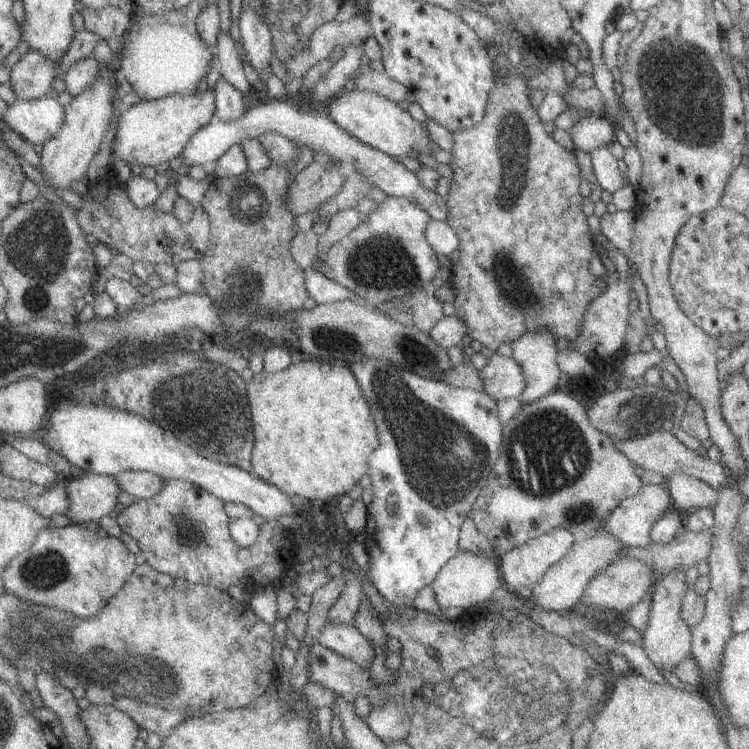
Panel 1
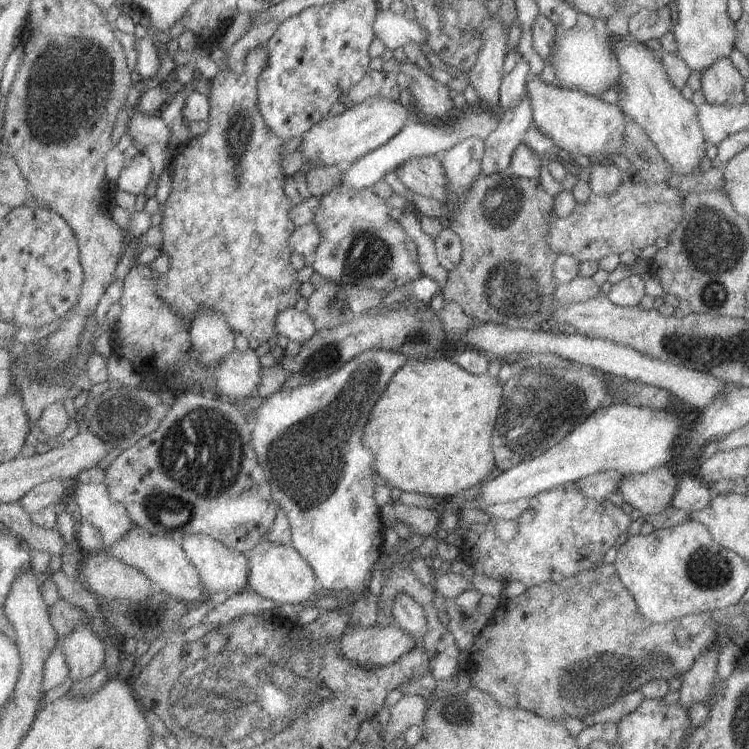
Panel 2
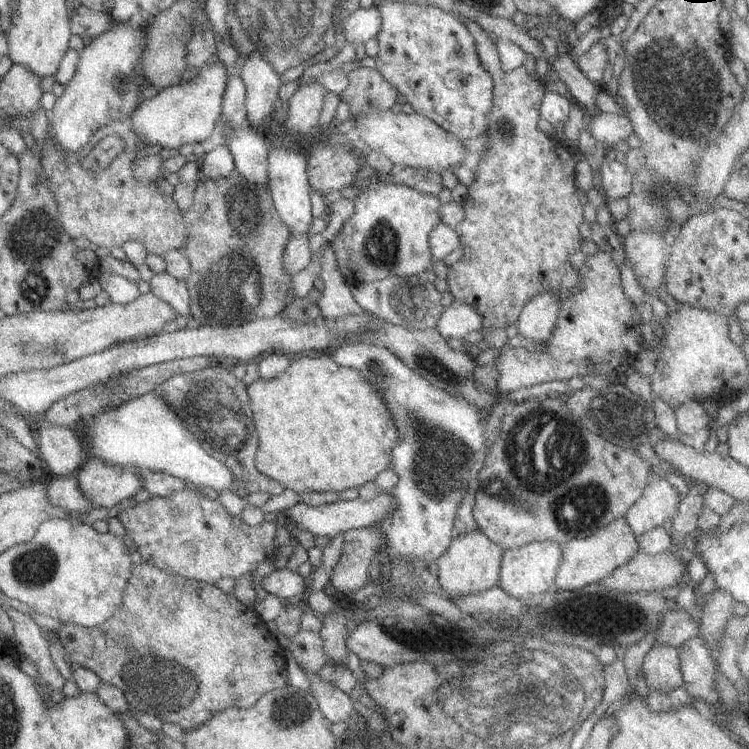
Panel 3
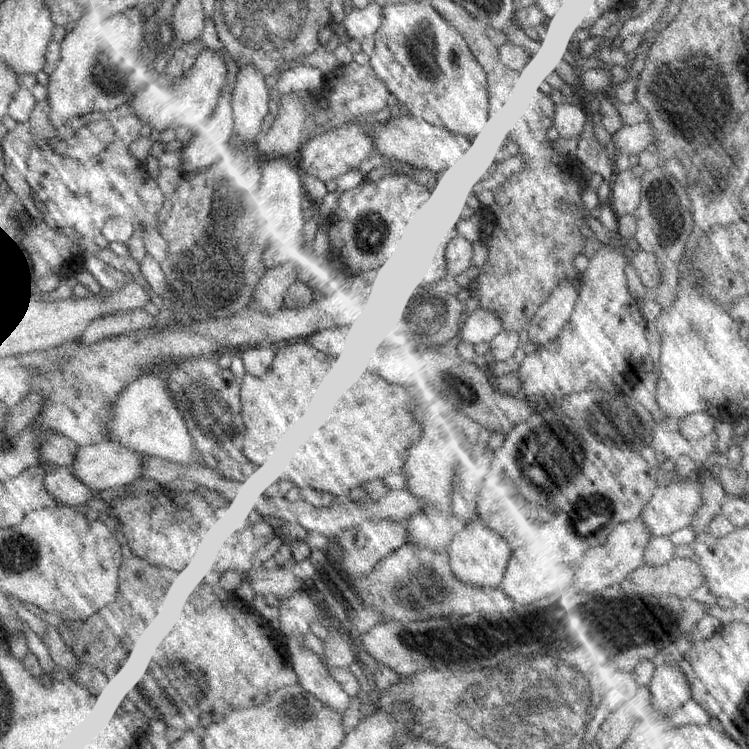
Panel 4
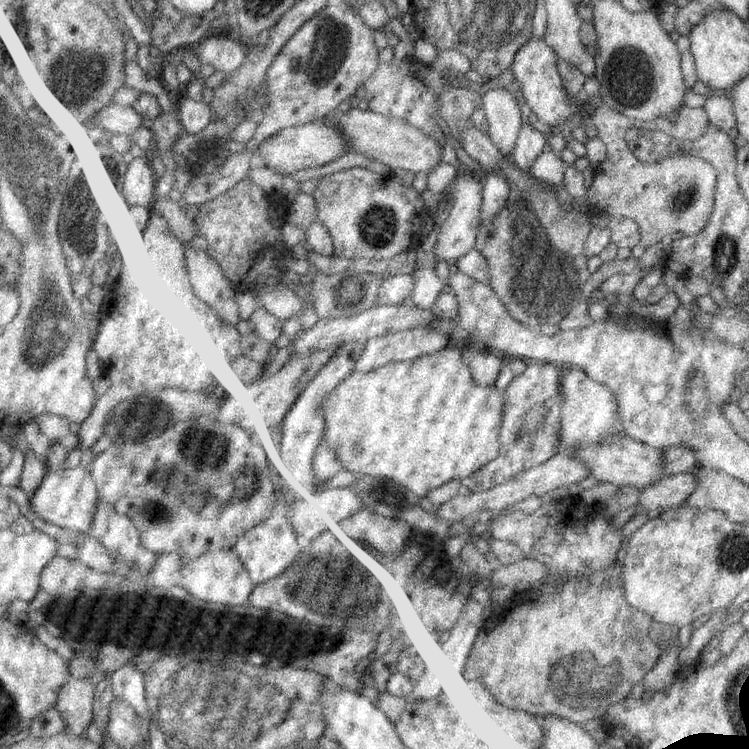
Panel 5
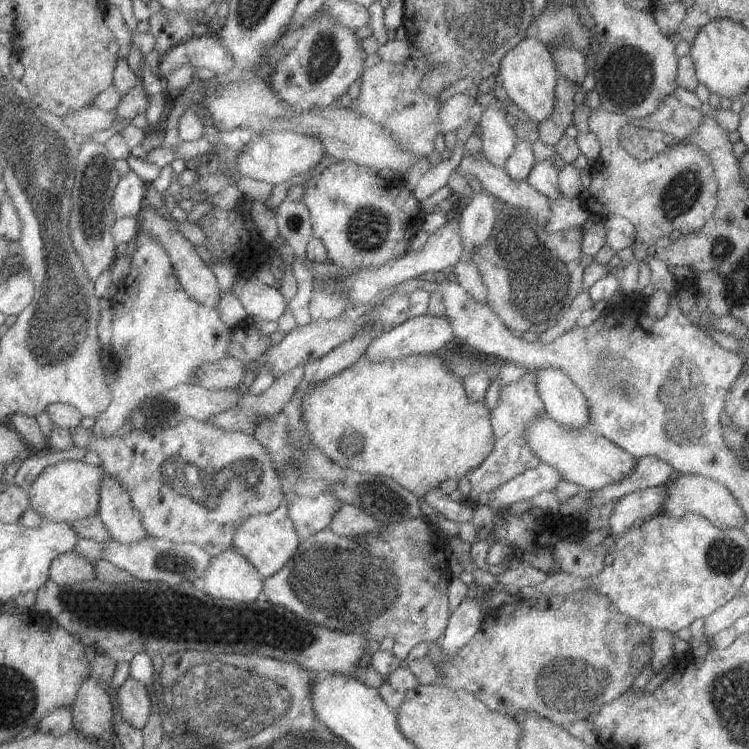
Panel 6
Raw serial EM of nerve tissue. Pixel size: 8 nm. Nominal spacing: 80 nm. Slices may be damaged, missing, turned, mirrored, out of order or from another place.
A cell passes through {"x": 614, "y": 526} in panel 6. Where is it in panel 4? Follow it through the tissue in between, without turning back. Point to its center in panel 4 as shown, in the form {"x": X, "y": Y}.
{"x": 61, "y": 482}

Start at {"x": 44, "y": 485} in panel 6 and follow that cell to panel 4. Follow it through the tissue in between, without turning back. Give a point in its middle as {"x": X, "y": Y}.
{"x": 670, "y": 507}

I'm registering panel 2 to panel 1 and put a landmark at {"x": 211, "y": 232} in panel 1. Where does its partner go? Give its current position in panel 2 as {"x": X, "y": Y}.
{"x": 537, "y": 232}

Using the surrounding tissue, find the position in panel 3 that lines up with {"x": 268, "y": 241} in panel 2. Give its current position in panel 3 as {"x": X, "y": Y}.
{"x": 480, "y": 241}

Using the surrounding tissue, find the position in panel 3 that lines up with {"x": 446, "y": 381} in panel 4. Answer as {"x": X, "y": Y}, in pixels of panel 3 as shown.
{"x": 434, "y": 370}

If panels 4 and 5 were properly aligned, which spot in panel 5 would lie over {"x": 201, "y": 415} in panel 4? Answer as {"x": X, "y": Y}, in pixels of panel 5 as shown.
{"x": 543, "y": 420}

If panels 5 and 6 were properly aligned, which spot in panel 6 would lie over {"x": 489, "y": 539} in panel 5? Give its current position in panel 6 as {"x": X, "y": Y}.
{"x": 483, "y": 543}

